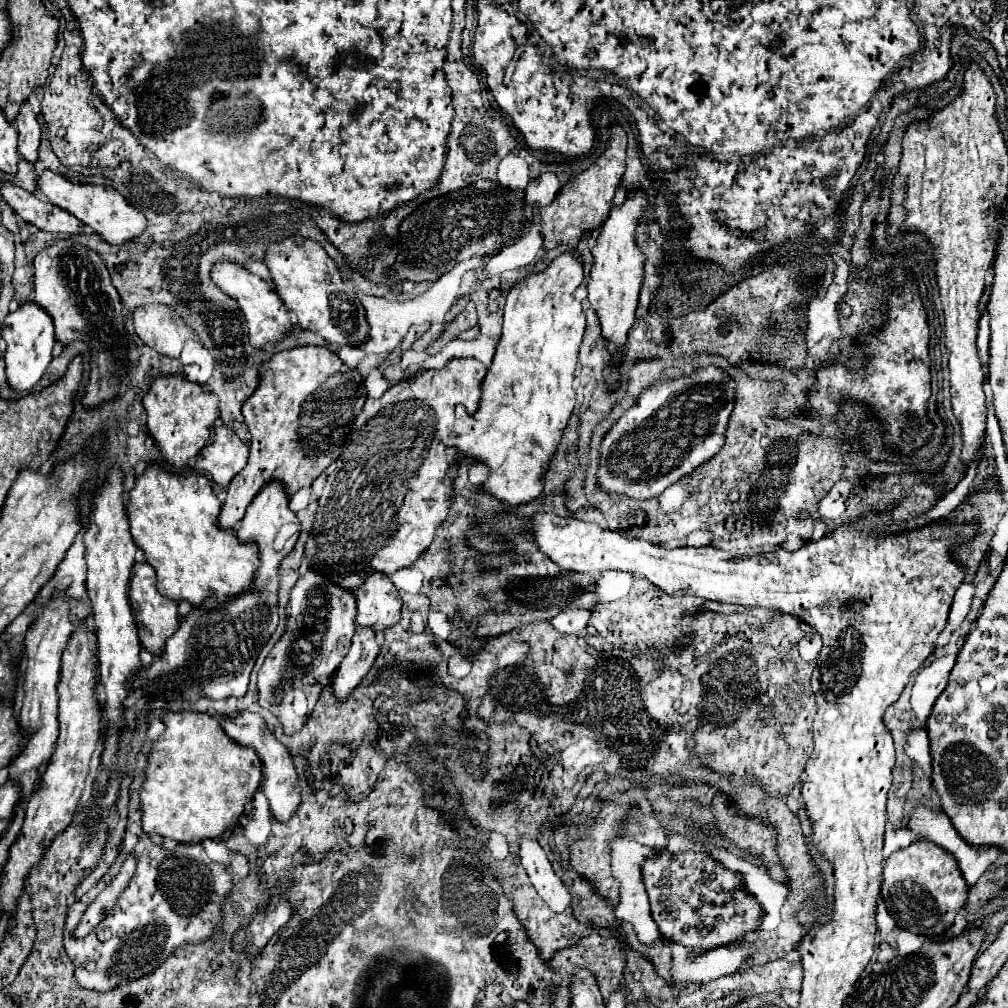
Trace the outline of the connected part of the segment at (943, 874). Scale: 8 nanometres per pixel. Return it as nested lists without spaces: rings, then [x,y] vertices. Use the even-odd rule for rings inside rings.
[[[915,841],[885,859],[881,897],[901,929],[933,937],[951,929],[955,915],[967,901],[967,883],[951,853],[931,841]]]

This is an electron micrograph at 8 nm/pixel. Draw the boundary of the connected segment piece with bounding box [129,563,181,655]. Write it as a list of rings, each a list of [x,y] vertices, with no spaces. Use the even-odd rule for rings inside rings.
[[[137,563],[133,567],[133,575],[131,575],[131,593],[129,593],[129,603],[135,609],[135,617],[137,617],[137,629],[139,629],[139,637],[141,637],[141,645],[143,649],[147,649],[153,655],[161,655],[165,651],[165,641],[179,629],[179,613],[177,613],[177,603],[163,597],[157,587],[155,587],[155,569],[149,563]]]

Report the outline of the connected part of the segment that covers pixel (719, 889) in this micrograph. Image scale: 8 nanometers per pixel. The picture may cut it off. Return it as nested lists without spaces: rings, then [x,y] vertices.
[[[663,849],[659,859],[645,861],[643,881],[651,903],[651,915],[661,933],[689,951],[727,945],[757,929],[761,907],[743,891],[741,873],[725,869],[705,851],[669,853]]]

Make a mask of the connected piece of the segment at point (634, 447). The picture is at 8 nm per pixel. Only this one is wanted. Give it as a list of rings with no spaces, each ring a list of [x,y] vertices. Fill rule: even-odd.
[[[713,365],[643,389],[635,405],[613,423],[601,441],[597,485],[611,495],[651,499],[693,473],[723,447],[735,391],[735,379],[725,369]]]

